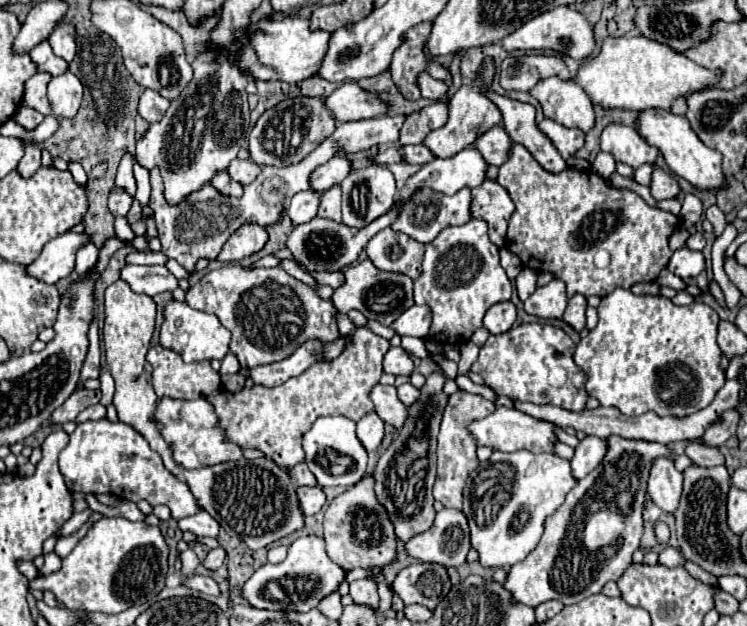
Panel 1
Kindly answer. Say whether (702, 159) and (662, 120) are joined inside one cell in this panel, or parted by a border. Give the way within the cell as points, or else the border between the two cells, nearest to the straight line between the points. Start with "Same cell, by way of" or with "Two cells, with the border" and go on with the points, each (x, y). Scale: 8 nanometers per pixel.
Same cell, by way of (681, 133)

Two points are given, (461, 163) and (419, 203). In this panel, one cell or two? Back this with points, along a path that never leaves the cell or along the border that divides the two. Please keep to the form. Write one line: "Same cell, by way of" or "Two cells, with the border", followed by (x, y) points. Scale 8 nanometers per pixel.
Two cells, with the border (397, 199), (406, 201), (411, 198), (415, 191), (425, 187), (430, 187), (447, 195), (454, 195), (457, 191), (464, 188), (471, 189)

